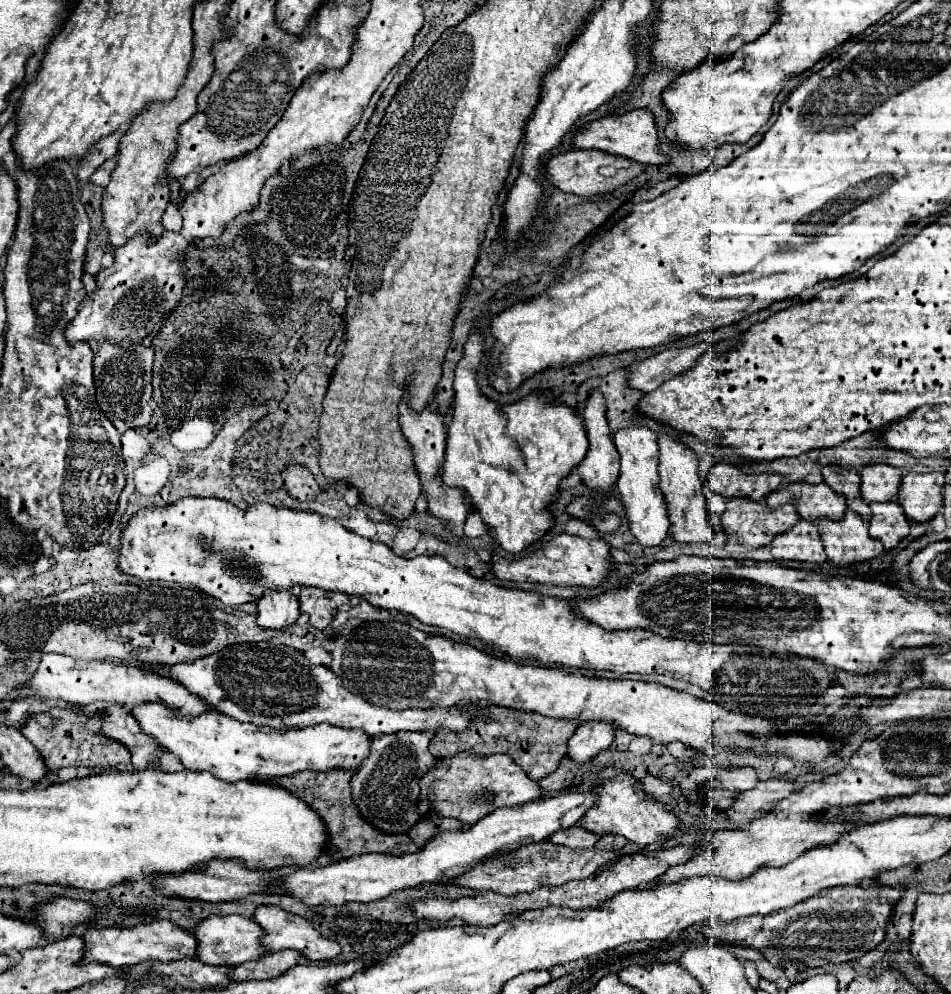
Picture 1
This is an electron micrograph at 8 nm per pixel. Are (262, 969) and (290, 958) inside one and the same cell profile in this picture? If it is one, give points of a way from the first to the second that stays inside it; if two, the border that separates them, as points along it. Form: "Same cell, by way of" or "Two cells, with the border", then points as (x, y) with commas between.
Same cell, by way of (277, 965)

